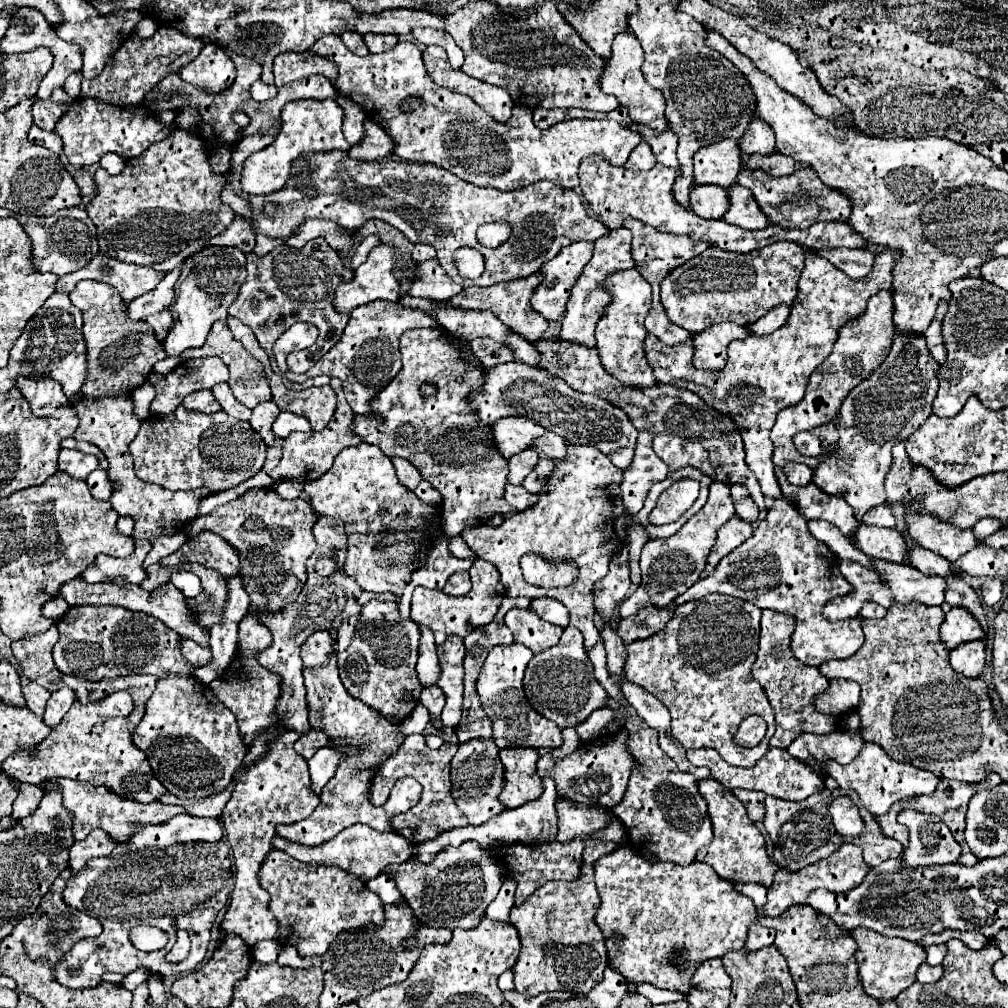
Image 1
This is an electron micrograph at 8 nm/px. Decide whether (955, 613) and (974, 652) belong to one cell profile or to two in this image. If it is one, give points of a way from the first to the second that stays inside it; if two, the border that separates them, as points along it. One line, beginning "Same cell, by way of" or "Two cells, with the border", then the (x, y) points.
Two cells, with the border (949, 651), (952, 651), (954, 648), (957, 648), (960, 644), (972, 640), (984, 639)

